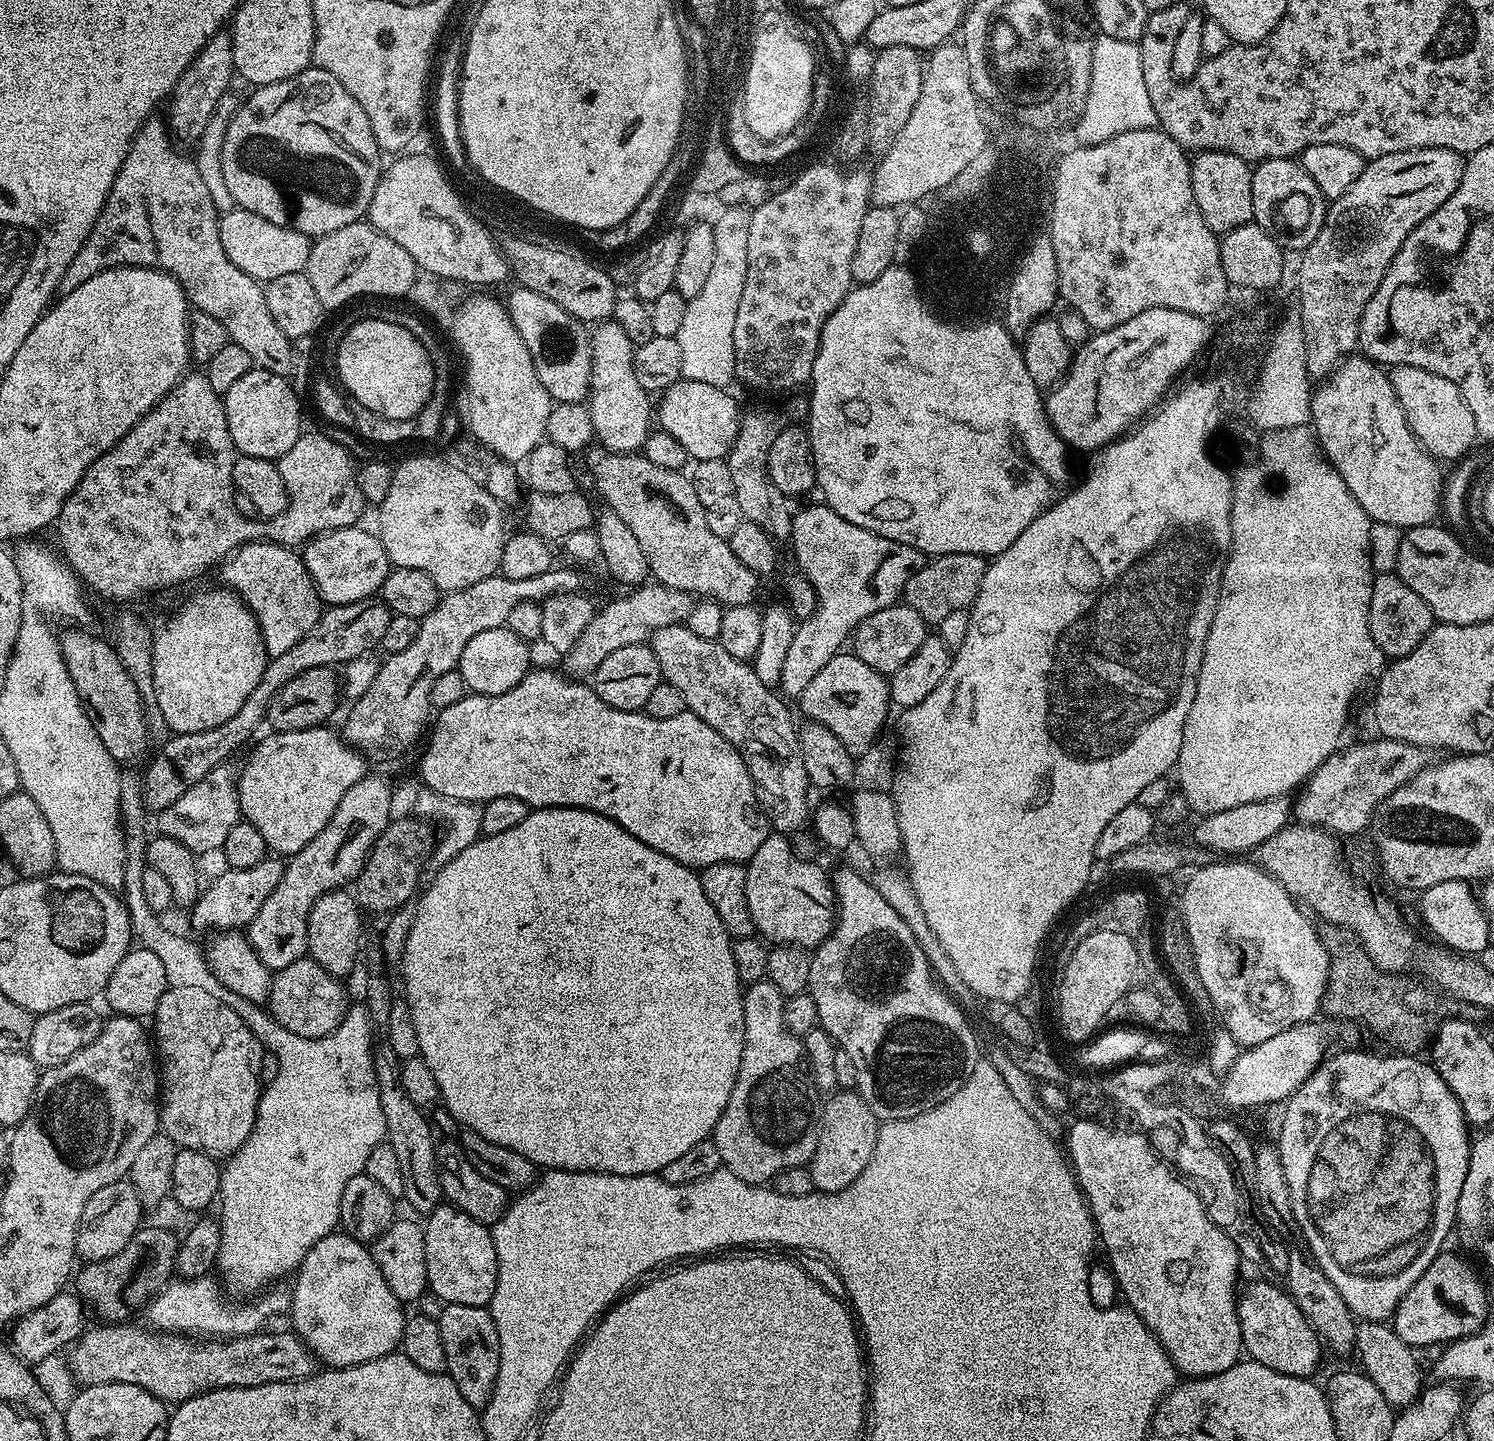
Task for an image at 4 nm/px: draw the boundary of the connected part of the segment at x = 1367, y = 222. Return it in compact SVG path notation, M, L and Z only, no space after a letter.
M1445 148L1402 150L1379 156L1365 163L1362 174L1354 178L1354 186L1350 186L1342 198L1327 205L1322 230L1318 230L1318 238L1314 238L1314 242L1303 249L1302 258L1301 314L1309 377L1331 376L1345 357L1357 351L1360 319L1366 302L1370 302L1374 290L1378 290L1382 278L1388 273L1388 267L1400 253L1409 234L1423 220L1430 218L1430 214L1434 214L1434 210L1438 210L1438 206L1442 206L1450 194L1454 194L1458 182L1462 182L1465 163L1461 153Z

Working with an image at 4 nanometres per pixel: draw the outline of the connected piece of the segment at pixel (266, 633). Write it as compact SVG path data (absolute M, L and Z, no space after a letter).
M265 539L253 540L231 553L219 572L225 580L221 581L236 592L256 616L269 657L290 650L290 646L302 642L302 638L314 630L322 611L322 601L306 570L304 557L297 549Z

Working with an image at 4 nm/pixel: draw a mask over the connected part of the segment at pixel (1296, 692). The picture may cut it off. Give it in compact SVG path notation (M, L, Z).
M1307 427L1269 431L1263 438L1265 440L1261 439L1258 444L1258 459L1253 463L1245 463L1241 472L1235 473L1232 482L1232 550L1228 554L1228 561L1224 563L1220 601L1214 622L1210 622L1210 634L1206 638L1202 666L1196 679L1194 702L1190 702L1190 714L1186 714L1182 750L1174 769L1175 775L1180 775L1179 791L1189 800L1191 811L1196 814L1230 810L1230 806L1242 806L1246 802L1283 796L1291 793L1291 788L1299 789L1313 770L1326 762L1326 758L1337 755L1344 727L1348 724L1352 696L1359 694L1363 684L1371 685L1384 673L1386 667L1385 654L1374 642L1368 621L1374 575L1368 543L1373 521L1369 520L1366 510L1358 506L1346 482L1342 482L1342 478L1331 466L1320 458L1311 460L1313 441Z

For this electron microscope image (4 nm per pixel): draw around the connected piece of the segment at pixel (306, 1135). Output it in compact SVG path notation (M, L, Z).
M125 771L120 777L120 823L124 830L124 886L122 899L128 907L128 917L132 927L132 935L139 947L150 950L162 962L166 969L166 978L173 988L191 986L201 988L213 998L218 998L222 1006L230 1006L246 1022L246 1026L254 1034L261 1049L278 1058L278 1074L266 1084L261 1091L260 1101L256 1107L256 1121L242 1146L223 1161L220 1170L220 1195L218 1197L218 1219L220 1222L220 1245L216 1259L219 1271L224 1271L222 1284L229 1293L237 1292L237 1297L248 1298L259 1294L269 1287L279 1276L295 1273L302 1258L322 1238L337 1231L342 1206L342 1190L346 1190L346 1182L364 1171L370 1158L370 1150L374 1146L385 1143L386 1114L382 1114L380 1091L376 1085L376 1061L374 1059L374 1039L371 1032L374 1025L368 1019L368 1012L363 1003L356 1002L348 1009L342 1022L330 1034L322 1038L302 1038L298 1034L290 1034L286 1026L279 1024L272 1013L261 1005L250 1002L250 998L242 998L242 994L234 994L234 990L222 986L218 978L208 969L208 960L204 956L204 948L194 941L171 932L163 924L161 917L146 906L146 898L142 895L142 870L146 867L144 851L148 845L144 836L144 786L139 775Z

